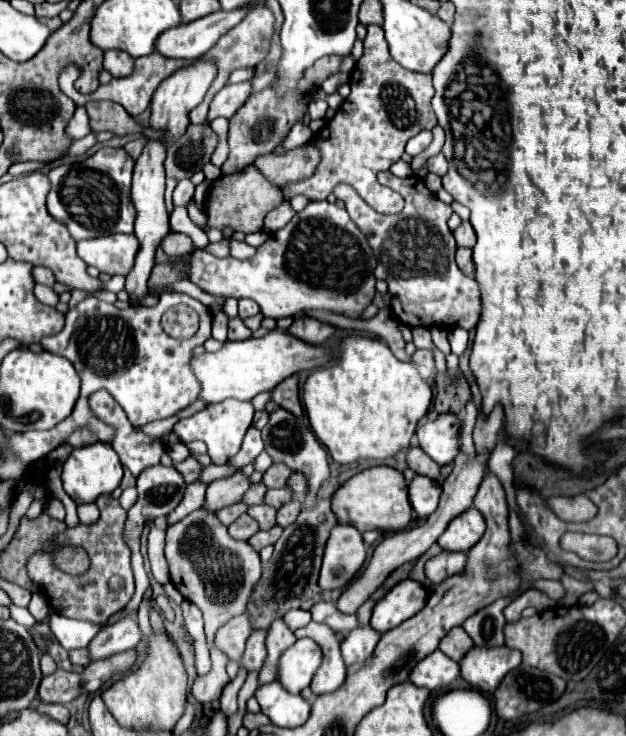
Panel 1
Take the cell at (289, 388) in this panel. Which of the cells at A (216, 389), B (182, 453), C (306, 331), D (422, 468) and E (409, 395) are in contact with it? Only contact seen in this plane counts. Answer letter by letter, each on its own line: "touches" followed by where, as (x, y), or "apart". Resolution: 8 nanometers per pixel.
A: touches (282, 381)
B: apart
C: apart
D: apart
E: touches (303, 408)

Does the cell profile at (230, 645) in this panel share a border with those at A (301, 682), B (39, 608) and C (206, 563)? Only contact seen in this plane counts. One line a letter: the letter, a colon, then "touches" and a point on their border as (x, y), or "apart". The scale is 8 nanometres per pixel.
A: apart
B: apart
C: touches (225, 623)

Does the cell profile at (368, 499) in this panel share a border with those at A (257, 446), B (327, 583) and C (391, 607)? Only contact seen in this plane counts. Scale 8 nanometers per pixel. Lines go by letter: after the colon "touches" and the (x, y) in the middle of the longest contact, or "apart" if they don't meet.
A: apart
B: touches (351, 525)
C: apart

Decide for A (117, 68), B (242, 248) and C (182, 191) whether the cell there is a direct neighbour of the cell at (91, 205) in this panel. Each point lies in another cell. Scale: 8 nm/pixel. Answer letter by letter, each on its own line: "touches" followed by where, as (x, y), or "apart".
A: apart
B: apart
C: apart

